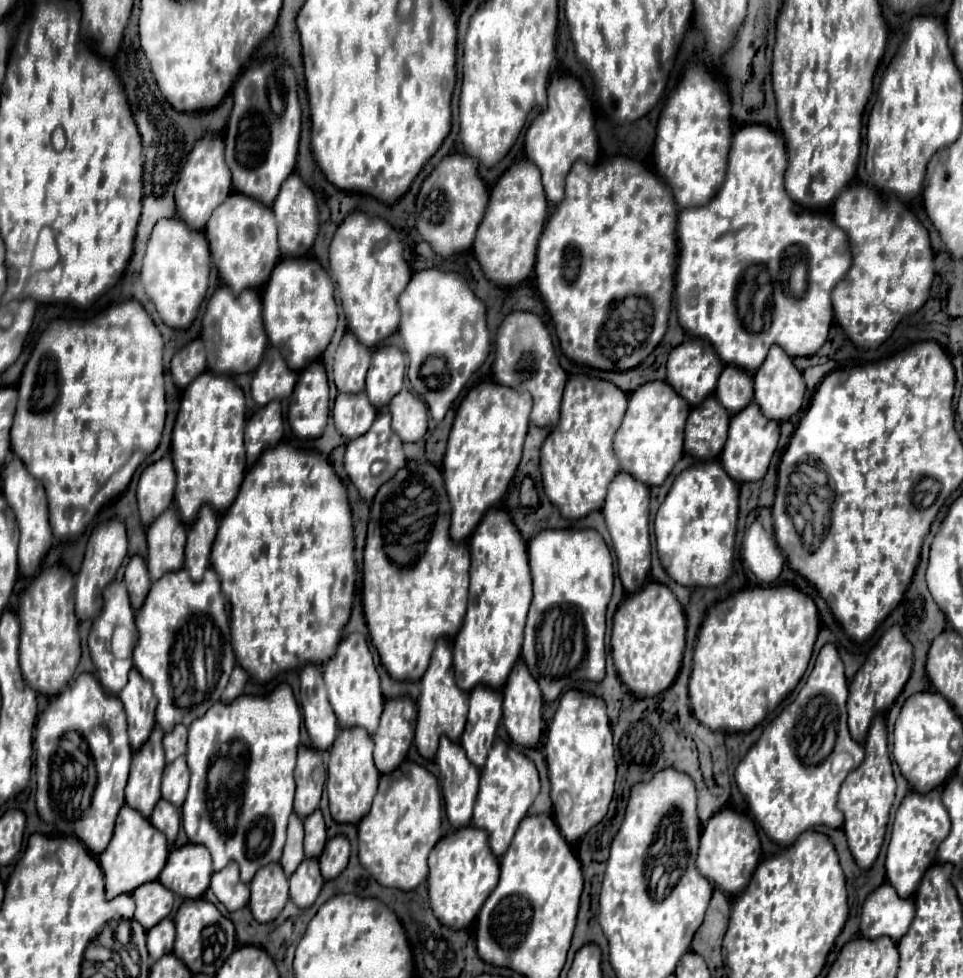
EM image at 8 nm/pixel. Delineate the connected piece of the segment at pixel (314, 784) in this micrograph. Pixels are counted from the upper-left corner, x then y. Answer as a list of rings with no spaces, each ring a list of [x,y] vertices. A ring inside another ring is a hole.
[[[299,747],[297,755],[297,767],[295,767],[295,781],[297,781],[297,793],[295,793],[295,813],[305,819],[311,815],[311,811],[317,811],[323,783],[325,783],[325,765],[319,757],[319,751]]]

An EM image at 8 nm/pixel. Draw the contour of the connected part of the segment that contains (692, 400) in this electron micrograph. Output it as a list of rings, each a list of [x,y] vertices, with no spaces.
[[[689,337],[687,341],[683,341],[679,347],[675,347],[669,355],[667,361],[667,383],[693,407],[697,407],[703,399],[707,399],[707,395],[711,395],[715,391],[715,383],[719,379],[723,371],[723,363],[721,359],[715,355],[713,347],[709,343],[705,343],[703,339],[695,339]]]

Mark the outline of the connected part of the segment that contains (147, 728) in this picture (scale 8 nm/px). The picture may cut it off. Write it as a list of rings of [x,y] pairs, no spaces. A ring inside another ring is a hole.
[[[131,669],[129,681],[119,693],[119,699],[127,713],[127,731],[129,745],[133,751],[139,751],[143,743],[147,743],[153,727],[155,727],[155,707],[157,699],[153,695],[153,687],[145,681],[139,671]]]

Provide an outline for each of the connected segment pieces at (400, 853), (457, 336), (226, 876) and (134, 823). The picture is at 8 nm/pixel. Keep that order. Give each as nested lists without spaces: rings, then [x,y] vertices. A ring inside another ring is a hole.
[[[413,761],[401,763],[401,767],[389,775],[381,775],[373,807],[369,815],[363,817],[363,821],[357,825],[357,829],[359,829],[359,861],[377,879],[377,883],[401,891],[411,891],[419,887],[427,879],[429,851],[441,839],[441,795],[437,779],[425,767]]]
[[[425,269],[413,273],[407,289],[399,297],[399,309],[401,309],[399,333],[405,351],[409,355],[409,369],[407,369],[409,381],[415,393],[419,393],[427,401],[431,417],[439,423],[443,421],[453,401],[459,397],[465,383],[471,379],[471,375],[483,365],[483,361],[489,355],[489,331],[485,321],[485,305],[475,297],[475,293],[469,289],[467,281],[461,275],[441,273],[437,269]],[[465,323],[475,325],[475,339],[471,345],[463,341],[461,331]],[[429,357],[441,357],[447,365],[449,383],[443,389],[431,391],[419,375],[423,361]]]
[[[229,863],[223,871],[211,877],[211,891],[227,911],[243,909],[249,899],[249,885],[243,885],[239,879],[239,867],[235,863]]]
[[[123,805],[115,823],[113,839],[105,853],[99,855],[99,865],[105,877],[105,899],[113,899],[123,893],[133,893],[135,887],[155,881],[167,863],[167,855],[169,847],[165,835],[161,831],[155,831],[149,819],[143,819],[139,811]]]

